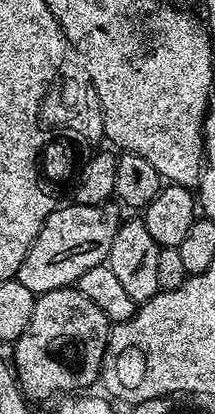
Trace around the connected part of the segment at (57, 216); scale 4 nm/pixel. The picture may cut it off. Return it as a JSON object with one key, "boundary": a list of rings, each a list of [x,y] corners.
{"boundary":[[[115,203],[70,204],[64,209],[56,207],[49,219],[45,219],[19,268],[17,279],[37,295],[74,286],[89,267],[104,264],[113,247],[113,235],[117,235],[121,224],[120,206]]]}

